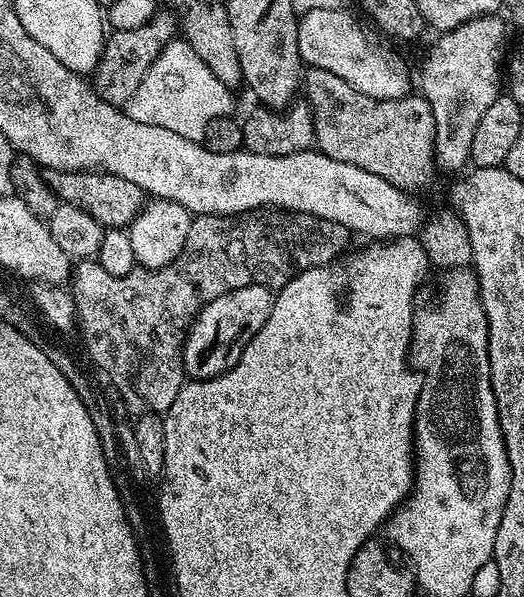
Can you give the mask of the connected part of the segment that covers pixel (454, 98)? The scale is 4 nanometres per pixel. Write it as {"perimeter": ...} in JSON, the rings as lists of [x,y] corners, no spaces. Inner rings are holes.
{"perimeter":[[[485,16],[463,22],[457,30],[445,30],[437,38],[440,39],[433,44],[424,62],[422,94],[427,98],[436,121],[437,167],[441,171],[463,171],[470,162],[474,128],[478,128],[486,108],[490,108],[502,93],[500,74],[502,78],[502,67],[506,62],[504,41],[508,34],[500,16]]]}

